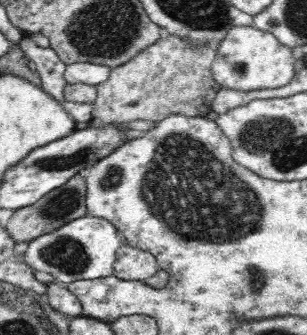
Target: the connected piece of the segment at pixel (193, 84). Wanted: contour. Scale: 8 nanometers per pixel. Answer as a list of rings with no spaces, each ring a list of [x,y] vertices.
[[[165,35],[150,48],[143,49],[132,61],[112,68],[108,81],[97,85],[97,100],[93,103],[92,115],[103,123],[128,123],[131,121],[162,121],[170,114],[186,117],[204,117],[211,110],[220,84],[215,82],[212,65],[217,50],[212,47],[190,48],[183,39]]]

